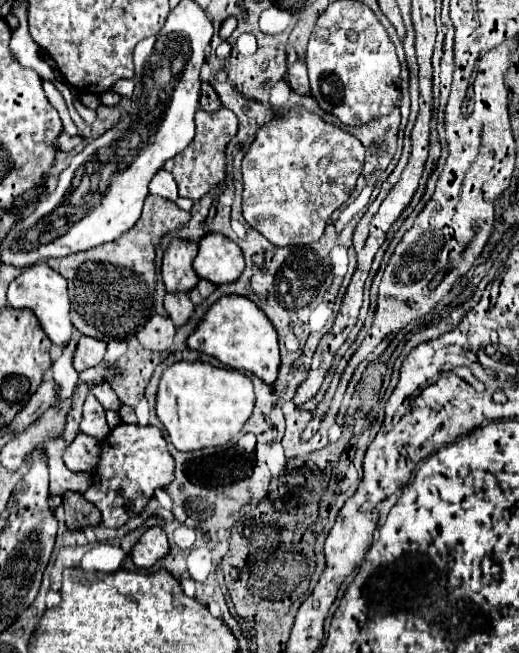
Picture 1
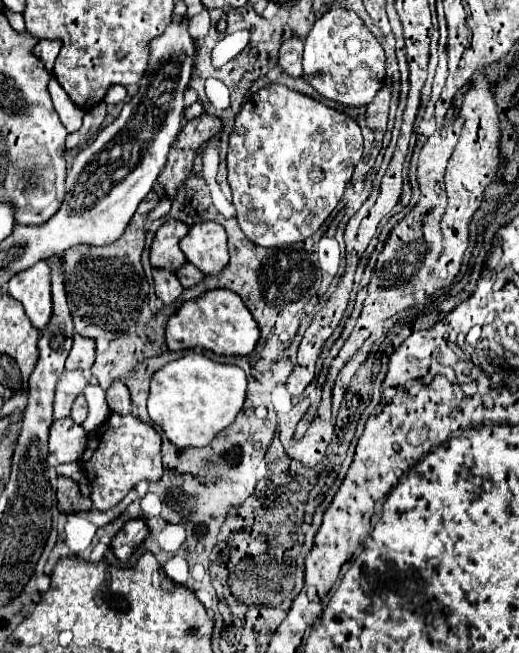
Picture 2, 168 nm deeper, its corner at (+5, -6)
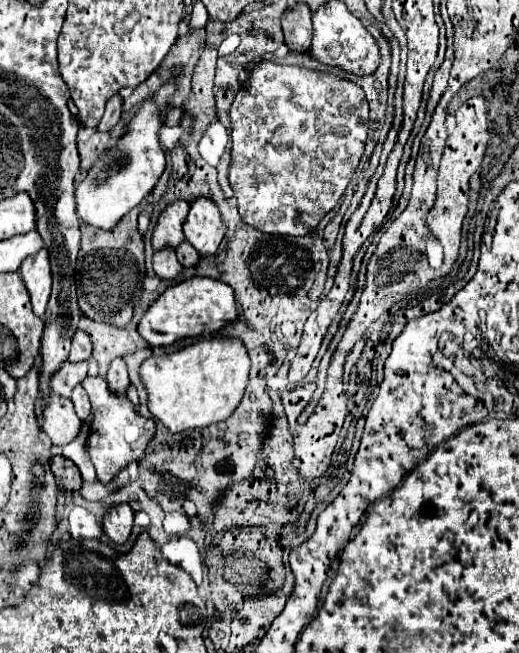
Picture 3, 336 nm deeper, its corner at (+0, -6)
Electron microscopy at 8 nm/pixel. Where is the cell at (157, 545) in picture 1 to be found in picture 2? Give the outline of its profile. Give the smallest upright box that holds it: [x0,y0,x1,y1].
[110,518,148,562]

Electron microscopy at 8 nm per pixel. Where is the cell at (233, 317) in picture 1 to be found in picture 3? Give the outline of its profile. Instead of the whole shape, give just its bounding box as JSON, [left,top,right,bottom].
[137,278,239,346]

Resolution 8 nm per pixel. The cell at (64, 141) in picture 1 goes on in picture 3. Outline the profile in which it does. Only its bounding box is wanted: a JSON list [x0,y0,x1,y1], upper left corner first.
[95,94,123,132]

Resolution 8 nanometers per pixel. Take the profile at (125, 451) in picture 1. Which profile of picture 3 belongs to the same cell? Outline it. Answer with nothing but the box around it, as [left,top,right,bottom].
[81,376,155,484]

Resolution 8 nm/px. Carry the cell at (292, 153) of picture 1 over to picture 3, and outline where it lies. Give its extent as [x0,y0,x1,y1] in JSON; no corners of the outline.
[229,62,369,236]

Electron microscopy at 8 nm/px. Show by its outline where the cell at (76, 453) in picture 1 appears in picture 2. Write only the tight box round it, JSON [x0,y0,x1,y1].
[48,418,88,464]

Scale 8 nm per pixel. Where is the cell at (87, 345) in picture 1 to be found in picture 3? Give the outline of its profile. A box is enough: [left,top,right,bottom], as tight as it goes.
[69,330,93,362]

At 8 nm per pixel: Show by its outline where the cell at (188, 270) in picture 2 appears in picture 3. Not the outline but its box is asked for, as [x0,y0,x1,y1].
[175,242,201,268]

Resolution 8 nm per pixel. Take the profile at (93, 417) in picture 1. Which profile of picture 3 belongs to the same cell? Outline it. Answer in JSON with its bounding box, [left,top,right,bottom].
[71,386,91,420]

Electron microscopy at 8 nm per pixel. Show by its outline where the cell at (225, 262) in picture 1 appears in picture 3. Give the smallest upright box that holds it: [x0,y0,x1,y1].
[183,198,227,256]

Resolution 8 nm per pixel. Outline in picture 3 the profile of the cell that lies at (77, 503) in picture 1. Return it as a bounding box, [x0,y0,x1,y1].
[51,456,83,492]

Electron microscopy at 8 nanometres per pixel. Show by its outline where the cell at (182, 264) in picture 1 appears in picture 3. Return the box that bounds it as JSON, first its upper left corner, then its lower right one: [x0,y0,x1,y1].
[153,200,189,250]

